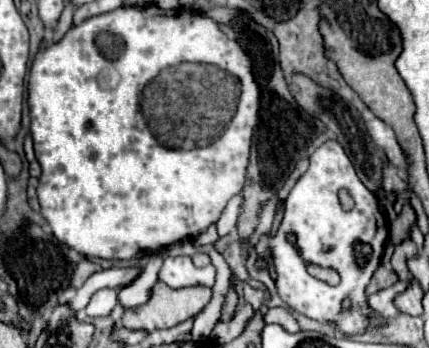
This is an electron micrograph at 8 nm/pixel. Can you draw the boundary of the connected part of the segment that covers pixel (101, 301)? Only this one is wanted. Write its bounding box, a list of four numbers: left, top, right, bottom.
[85,289,117,315]

